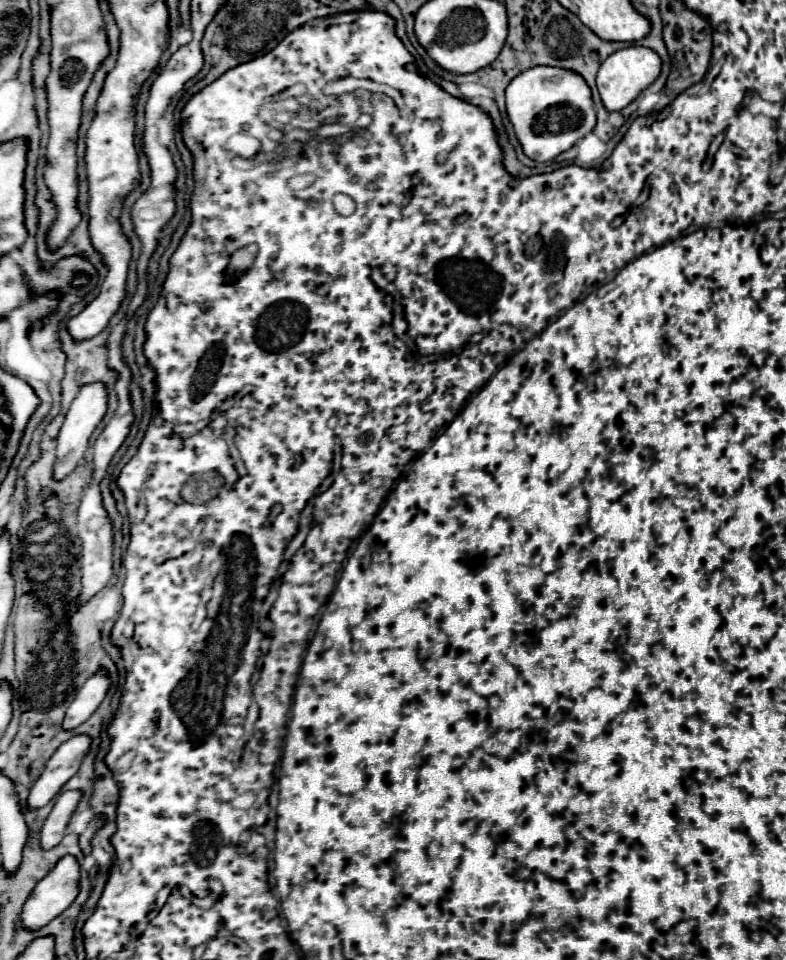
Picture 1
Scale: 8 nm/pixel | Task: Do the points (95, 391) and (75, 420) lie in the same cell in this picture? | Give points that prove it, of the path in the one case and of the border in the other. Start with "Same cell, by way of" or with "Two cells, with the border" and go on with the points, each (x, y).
Same cell, by way of (85, 404)

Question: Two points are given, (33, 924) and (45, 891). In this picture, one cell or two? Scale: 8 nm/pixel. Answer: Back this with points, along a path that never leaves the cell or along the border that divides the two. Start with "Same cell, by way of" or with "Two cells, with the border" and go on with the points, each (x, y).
Same cell, by way of (39, 908)

